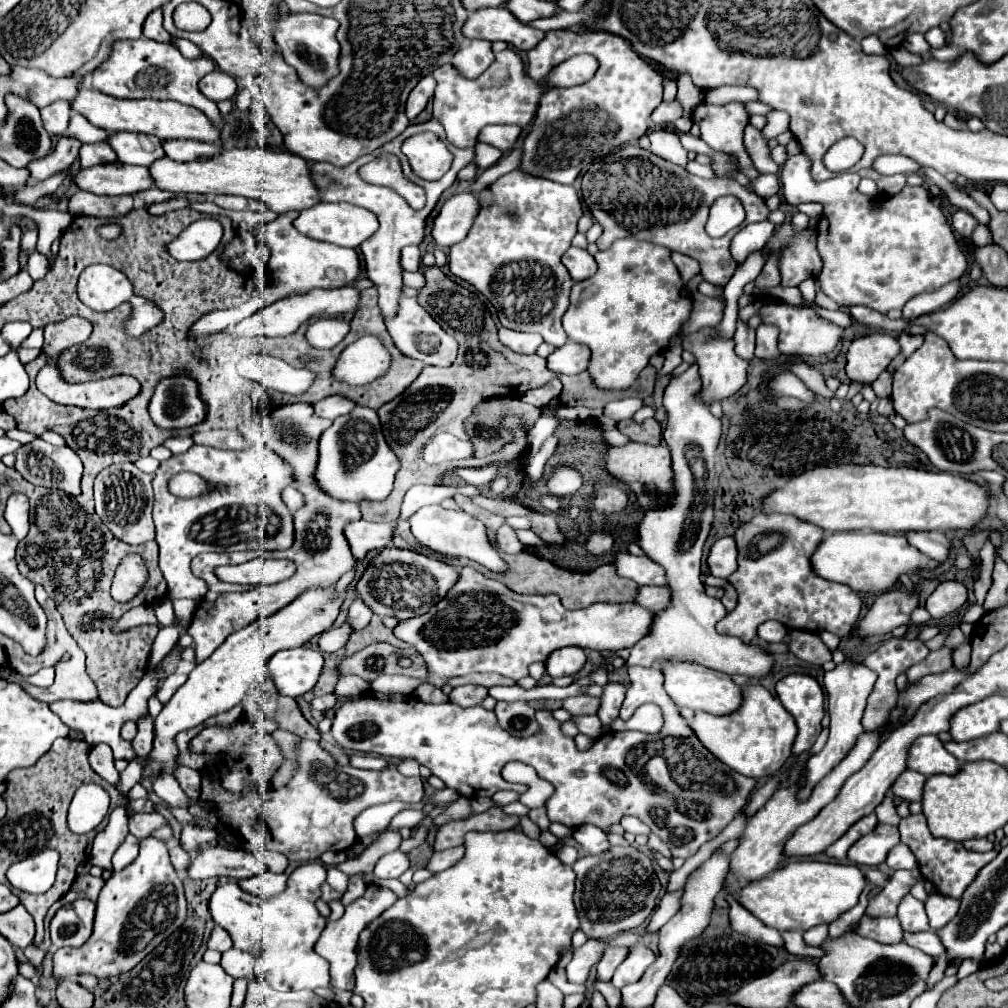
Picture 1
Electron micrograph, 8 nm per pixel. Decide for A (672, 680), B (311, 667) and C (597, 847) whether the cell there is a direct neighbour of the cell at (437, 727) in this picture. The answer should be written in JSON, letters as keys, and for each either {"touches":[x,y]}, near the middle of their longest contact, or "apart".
{"A":{"touches":[665,689]},"B":"apart","C":{"touches":[594,825]}}

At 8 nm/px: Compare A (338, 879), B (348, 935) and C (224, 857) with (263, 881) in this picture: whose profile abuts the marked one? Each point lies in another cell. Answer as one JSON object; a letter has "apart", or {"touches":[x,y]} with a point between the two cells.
{"A":"apart","B":"apart","C":{"touches":[252,876]}}

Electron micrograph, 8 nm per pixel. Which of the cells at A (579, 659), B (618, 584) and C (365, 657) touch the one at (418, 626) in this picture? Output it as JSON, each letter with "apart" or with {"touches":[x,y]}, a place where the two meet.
{"A":{"touches":[564,646]},"B":{"touches":[560,598]},"C":{"touches":[404,674]}}

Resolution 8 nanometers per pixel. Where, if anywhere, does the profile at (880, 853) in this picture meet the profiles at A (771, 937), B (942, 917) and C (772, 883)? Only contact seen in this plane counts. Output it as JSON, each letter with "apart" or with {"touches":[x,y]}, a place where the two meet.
{"A":"apart","B":"apart","C":{"touches":[855,864]}}

